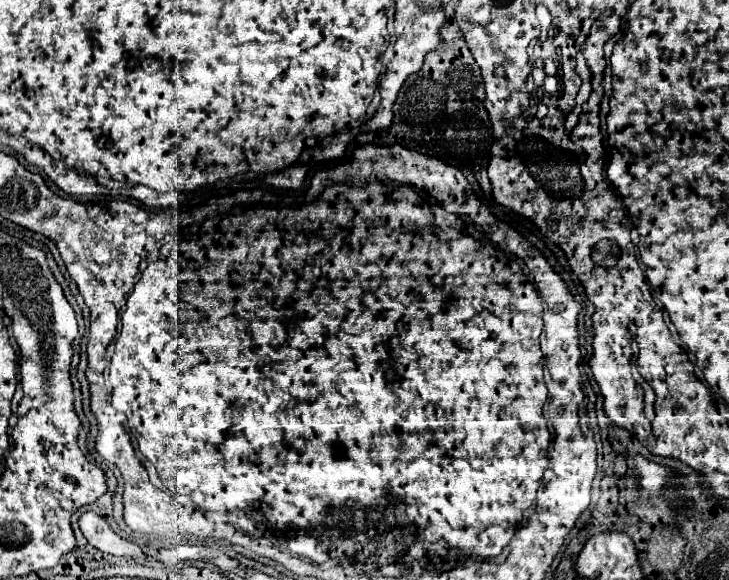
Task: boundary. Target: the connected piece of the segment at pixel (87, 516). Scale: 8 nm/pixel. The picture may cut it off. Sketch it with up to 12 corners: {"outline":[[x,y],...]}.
{"outline":[[98,513],[78,523],[88,543],[108,555],[144,557],[140,545],[116,535]]}

